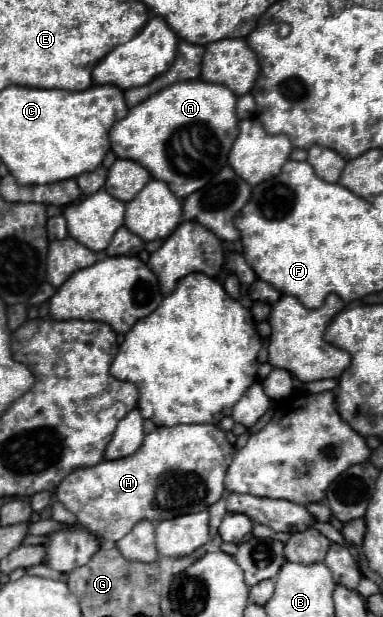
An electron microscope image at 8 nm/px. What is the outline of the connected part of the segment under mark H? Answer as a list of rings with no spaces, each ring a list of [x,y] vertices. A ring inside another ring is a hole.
[[[214,424],[156,428],[140,450],[120,460],[102,460],[90,468],[76,468],[56,488],[58,500],[78,516],[80,526],[104,540],[118,542],[140,520],[168,520],[202,512],[224,494],[224,476],[234,446]]]

